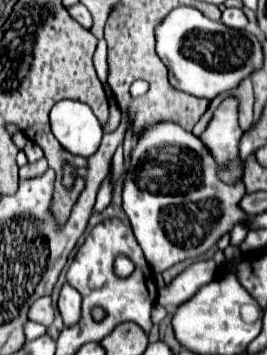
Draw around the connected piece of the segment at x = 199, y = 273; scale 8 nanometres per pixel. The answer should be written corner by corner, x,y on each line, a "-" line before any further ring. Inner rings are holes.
199,260
187,266
171,284
165,284
159,288
157,304
165,306
169,312
173,312
179,304
187,302
201,286
209,284
215,278
215,260

